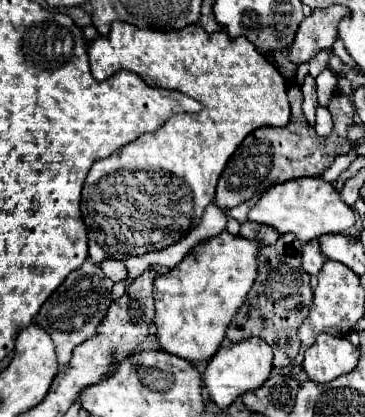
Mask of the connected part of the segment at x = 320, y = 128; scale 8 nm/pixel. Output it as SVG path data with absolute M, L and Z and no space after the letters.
M319 106L317 108L317 124L315 124L315 130L319 136L329 136L333 132L333 120L331 120L331 114L327 108Z

